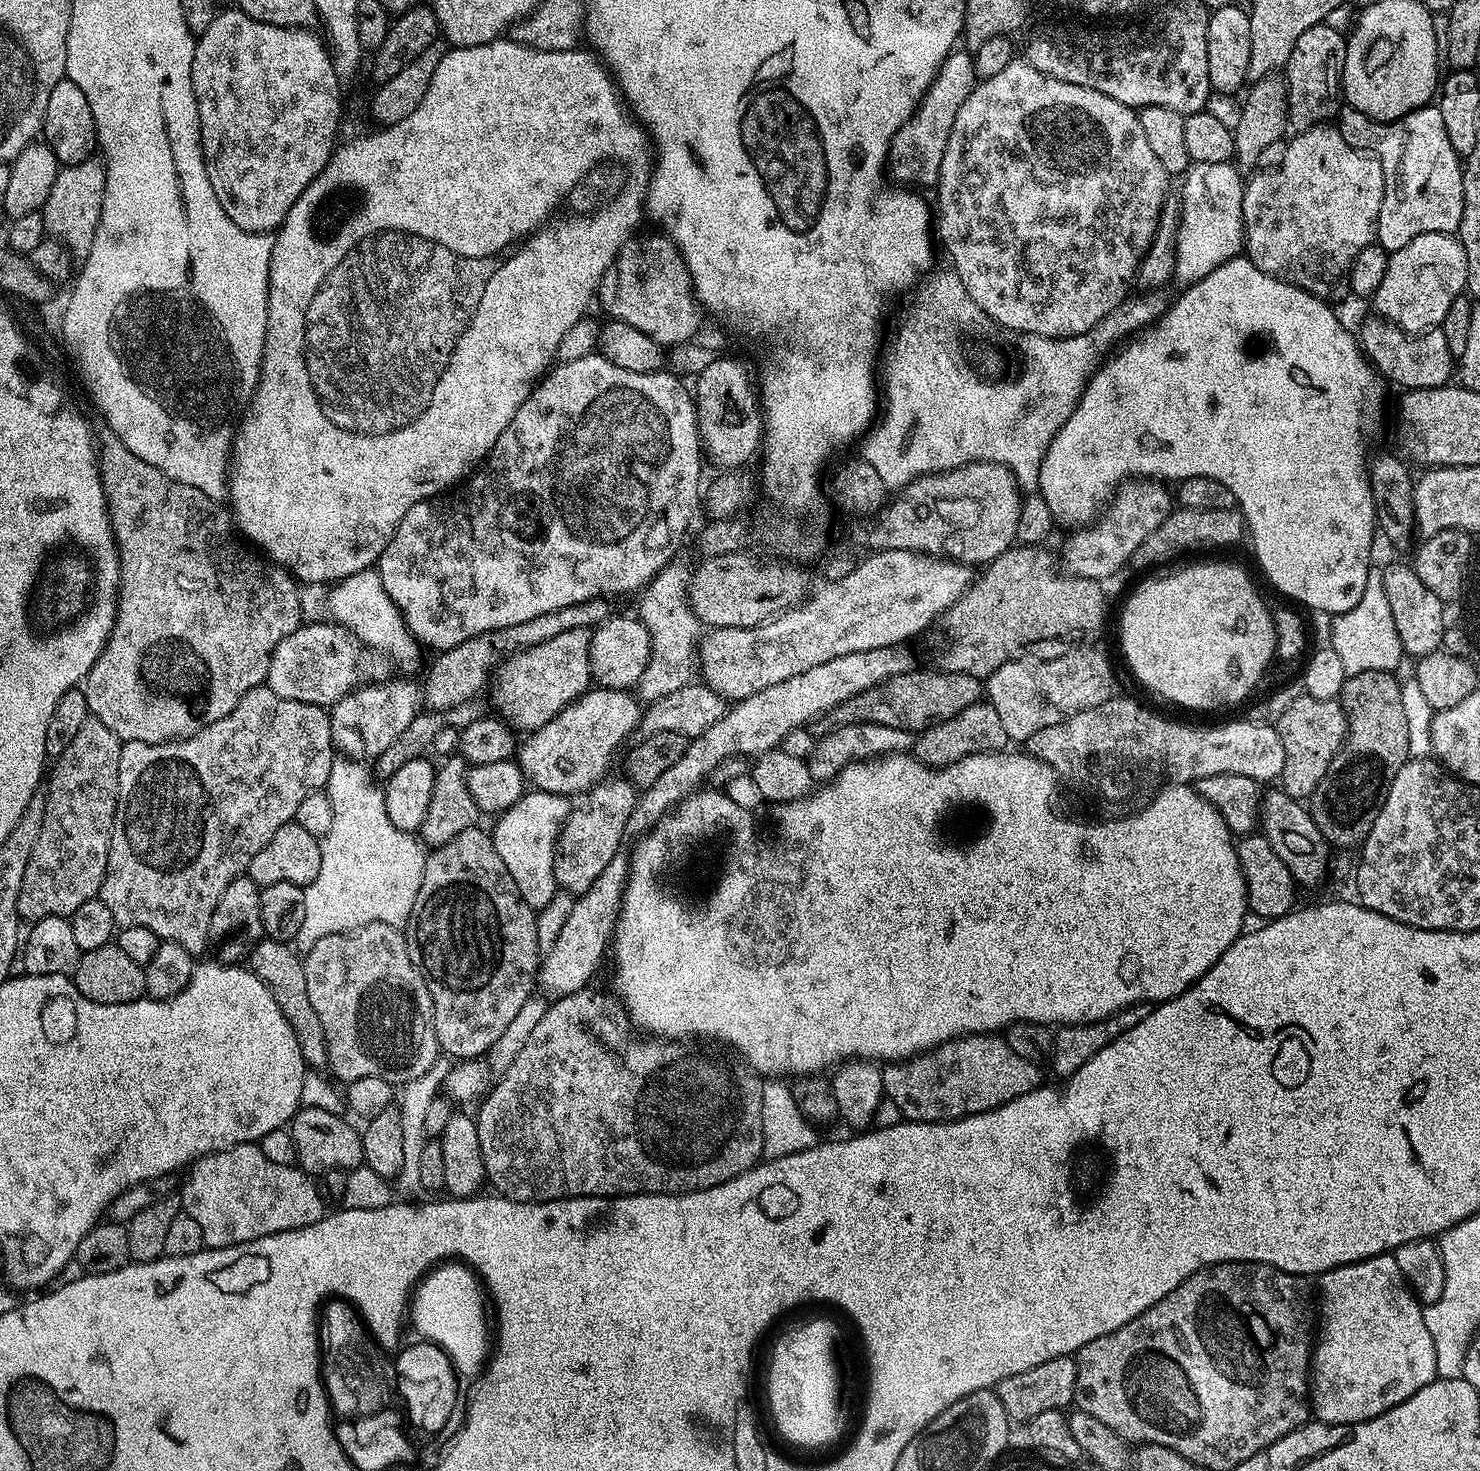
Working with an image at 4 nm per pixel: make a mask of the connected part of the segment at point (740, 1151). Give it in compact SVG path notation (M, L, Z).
M585 990L585 991L583 991L583 992L575 992L575 993L574 993L574 994L570 994L570 995L569 995L569 996L562 996L562 997L559 997L559 998L556 998L556 999L553 999L553 1000L552 1000L552 1001L551 1001L551 1003L549 1003L549 1004L548 1004L548 1005L547 1005L547 1008L546 1008L546 1010L545 1010L545 1014L543 1014L543 1016L542 1016L542 1018L541 1018L541 1019L539 1019L539 1023L538 1023L538 1026L536 1026L536 1027L535 1027L535 1029L534 1029L534 1030L533 1030L533 1031L531 1031L531 1035L530 1035L530 1038L529 1038L529 1039L527 1039L527 1041L526 1041L526 1046L524 1046L524 1047L522 1047L522 1050L520 1050L520 1051L519 1051L519 1053L518 1053L518 1056L517 1056L517 1057L516 1057L516 1058L515 1058L515 1060L514 1060L514 1062L512 1062L512 1063L511 1063L511 1065L510 1065L510 1068L509 1068L509 1069L508 1069L508 1070L506 1070L506 1071L505 1071L505 1072L504 1072L504 1074L503 1074L503 1075L501 1075L501 1076L500 1076L500 1077L499 1077L499 1079L497 1079L497 1080L496 1080L496 1081L495 1081L495 1083L493 1083L493 1084L492 1084L492 1085L491 1085L491 1088L490 1088L490 1091L489 1091L489 1092L488 1092L488 1093L487 1093L487 1095L485 1095L485 1096L484 1096L484 1097L483 1097L483 1100L482 1100L482 1101L481 1101L481 1102L480 1102L480 1103L479 1103L479 1106L480 1106L480 1105L481 1105L481 1106L480 1106L480 1109L478 1109L478 1110L477 1110L477 1112L474 1112L474 1119L475 1119L475 1121L476 1121L476 1125L477 1125L477 1126L478 1126L478 1146L482 1146L482 1162L483 1162L483 1163L484 1163L484 1174L485 1174L485 1177L486 1177L486 1180L487 1180L487 1183L488 1183L488 1184L489 1184L489 1185L491 1185L491 1184L493 1184L493 1186L494 1186L494 1187L496 1187L496 1188L493 1188L493 1189L495 1189L495 1191L496 1191L496 1192L497 1192L497 1193L499 1193L499 1195L501 1195L501 1196L503 1196L503 1197L504 1197L504 1199L506 1199L506 1200L513 1200L513 1201L514 1201L514 1202L522 1202L522 1203L523 1203L523 1204L545 1204L545 1202L546 1202L546 1201L547 1201L547 1200L569 1200L569 1198L571 1198L571 1196L606 1196L606 1197L609 1197L609 1198L611 1198L611 1197L613 1197L613 1196L685 1196L685 1195L686 1195L686 1194L690 1194L690 1193L691 1193L691 1192L697 1192L697 1191L698 1191L698 1190L710 1190L710 1189L711 1189L711 1188L713 1188L713 1187L714 1187L714 1186L722 1186L722 1182L730 1182L730 1178L738 1178L738 1177L739 1177L739 1176L741 1176L741 1174L742 1174L742 1173L743 1173L743 1172L745 1172L745 1171L746 1171L746 1170L750 1170L750 1169L751 1169L751 1168L755 1168L755 1167L756 1167L756 1165L757 1165L757 1164L759 1164L759 1163L761 1163L761 1160L762 1160L762 1157L763 1157L763 1154L764 1154L764 1119L763 1119L763 1118L762 1118L762 1090L763 1090L763 1089L764 1089L764 1085L765 1085L765 1081L764 1081L764 1080L763 1080L763 1079L761 1079L761 1077L760 1077L760 1076L759 1076L759 1075L757 1075L757 1073L755 1073L755 1072L753 1072L753 1071L752 1071L752 1069L751 1069L751 1068L749 1068L749 1067L748 1067L748 1065L747 1065L747 1063L745 1063L745 1061L744 1061L744 1060L743 1060L743 1059L741 1059L741 1057L740 1057L740 1056L739 1056L739 1055L736 1055L736 1054L733 1054L733 1053L732 1053L732 1052L731 1052L731 1051L728 1051L728 1050L720 1050L720 1051L724 1051L724 1052L707 1052L707 1050L706 1050L706 1049L704 1049L704 1048L691 1048L691 1046L690 1046L690 1045L688 1045L688 1044L691 1044L691 1043L688 1043L688 1042L659 1042L659 1041L658 1041L658 1040L657 1040L657 1039L654 1039L654 1038L650 1038L650 1039L648 1039L648 1038L640 1038L640 1039L644 1039L644 1040L631 1040L631 1038L630 1038L630 1037L628 1037L628 1036L627 1036L627 1034L626 1034L626 1033L624 1033L624 1032L623 1032L623 1030L622 1030L622 1029L620 1029L620 1024L619 1024L619 1022L618 1022L618 1021L616 1021L616 1020L611 1020L611 1018L610 1018L610 1017L608 1017L608 1016L607 1016L607 1014L606 1014L606 1013L604 1013L604 1004L603 1004L603 1002L602 1002L602 1001L600 1001L600 1000L599 1000L599 998L598 998L598 997L596 997L596 996L595 996L595 994L594 994L594 993L592 993L592 990Z

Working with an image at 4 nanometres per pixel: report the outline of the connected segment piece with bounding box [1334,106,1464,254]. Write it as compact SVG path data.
M1425 106L1397 120L1372 120L1362 110L1341 107L1334 120L1350 146L1376 156L1382 162L1384 193L1378 214L1375 243L1390 254L1402 250L1418 234L1459 233L1464 205L1462 158L1450 146L1439 107Z

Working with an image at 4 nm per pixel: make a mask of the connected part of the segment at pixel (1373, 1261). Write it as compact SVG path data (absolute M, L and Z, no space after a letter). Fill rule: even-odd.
M1395 1255L1371 1256L1319 1273L1318 1335L1310 1365L1310 1408L1322 1424L1366 1422L1413 1396L1437 1379L1434 1341L1426 1330L1424 1308L1398 1270Z

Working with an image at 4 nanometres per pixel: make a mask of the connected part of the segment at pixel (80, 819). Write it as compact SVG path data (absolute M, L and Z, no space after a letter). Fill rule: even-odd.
M89 718L86 722L82 722L82 730L78 730L76 737L71 740L70 746L66 746L66 750L62 750L62 754L55 757L53 764L56 765L53 768L51 765L50 775L46 780L46 795L44 797L46 814L42 818L42 830L38 834L38 842L34 842L34 850L30 850L30 862L26 862L26 874L22 874L22 890L18 894L18 902L16 903L21 921L35 922L51 916L71 918L74 910L78 910L78 906L82 906L82 902L90 902L99 897L100 887L106 874L106 862L110 854L110 834L112 833L112 823L116 817L116 803L120 797L118 762L120 761L121 743L122 741L114 734L114 730L110 730L110 726L106 726L101 720Z

